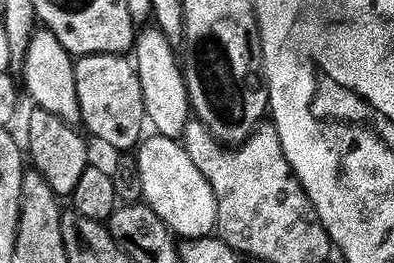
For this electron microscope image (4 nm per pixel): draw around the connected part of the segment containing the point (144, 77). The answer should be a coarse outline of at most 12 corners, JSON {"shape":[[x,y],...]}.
{"shape":[[160,29],[138,33],[148,124],[180,138],[191,120],[181,61]]}

